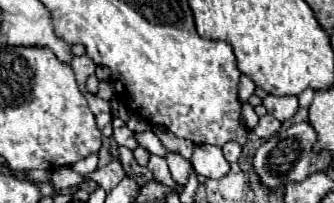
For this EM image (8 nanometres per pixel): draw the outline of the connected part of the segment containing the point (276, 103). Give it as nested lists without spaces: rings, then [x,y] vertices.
[[[268,95],[262,103],[268,109],[268,113],[274,115],[278,121],[288,121],[298,111],[298,97],[286,97],[286,95],[284,97],[276,97],[276,95]]]

